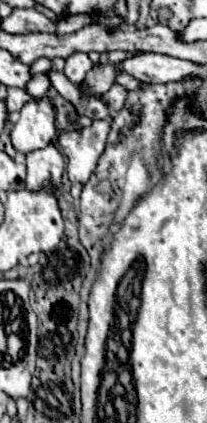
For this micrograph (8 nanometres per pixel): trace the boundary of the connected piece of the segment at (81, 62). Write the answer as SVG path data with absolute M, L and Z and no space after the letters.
M74 53L66 59L66 67L64 67L64 75L72 81L72 83L82 83L88 75L88 71L94 67L94 63L88 59L86 53Z

